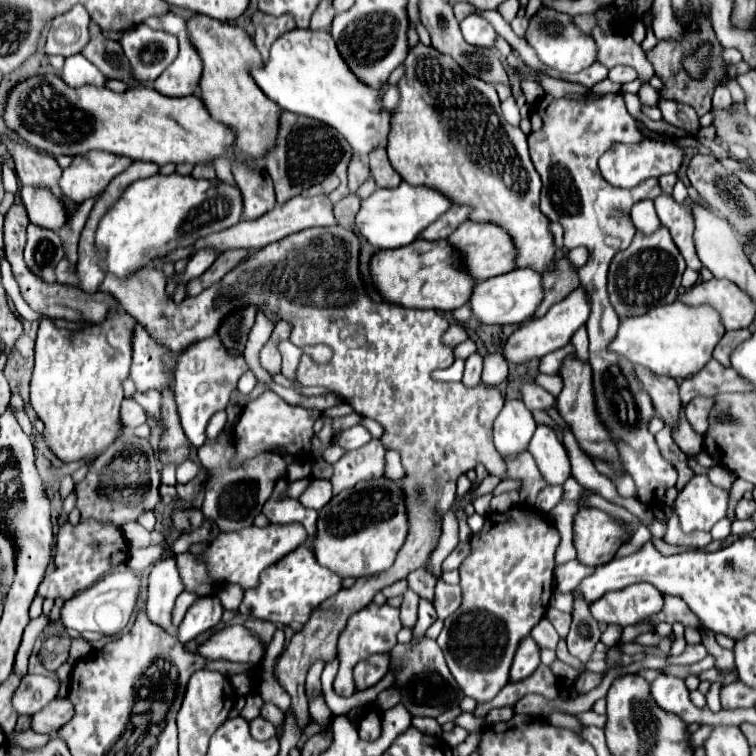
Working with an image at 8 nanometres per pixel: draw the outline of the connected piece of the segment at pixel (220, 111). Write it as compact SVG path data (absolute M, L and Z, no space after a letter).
M190 14L186 20L188 36L192 46L196 48L202 60L202 78L200 78L200 98L214 116L222 124L230 126L238 136L238 148L244 154L252 154L254 158L262 158L276 140L280 108L274 104L252 80L248 66L260 64L260 52L254 46L252 36L234 24L214 20L204 14Z

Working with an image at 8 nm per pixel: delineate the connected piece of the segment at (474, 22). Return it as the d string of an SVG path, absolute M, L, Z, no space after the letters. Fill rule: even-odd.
M478 12L466 16L460 22L460 28L462 28L462 36L468 40L468 44L474 44L478 48L494 48L498 34L492 28L492 24L486 18L482 18Z

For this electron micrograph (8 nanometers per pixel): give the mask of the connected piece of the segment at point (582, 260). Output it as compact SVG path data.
M575 248L568 252L568 258L577 268L586 264L589 258L588 250L586 248Z

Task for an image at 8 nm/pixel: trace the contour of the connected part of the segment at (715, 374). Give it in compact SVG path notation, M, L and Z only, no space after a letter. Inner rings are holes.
M710 360L698 374L686 378L680 384L683 404L688 404L696 396L716 396L720 392L746 392L754 386L746 384L732 367L724 367L716 360Z

